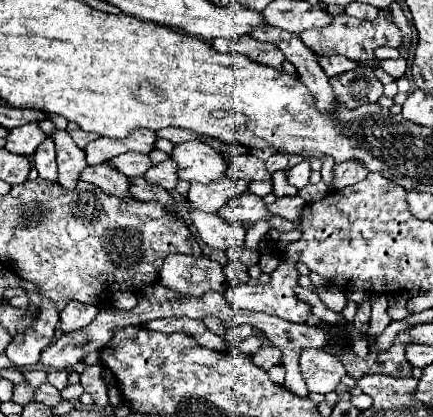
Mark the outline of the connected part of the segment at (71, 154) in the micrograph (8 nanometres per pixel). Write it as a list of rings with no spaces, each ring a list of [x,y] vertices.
[[[55,129],[51,133],[51,139],[55,141],[55,149],[57,149],[57,165],[59,165],[59,183],[65,189],[73,189],[79,181],[81,171],[87,167],[85,161],[85,151],[79,149],[71,135],[63,129]]]

